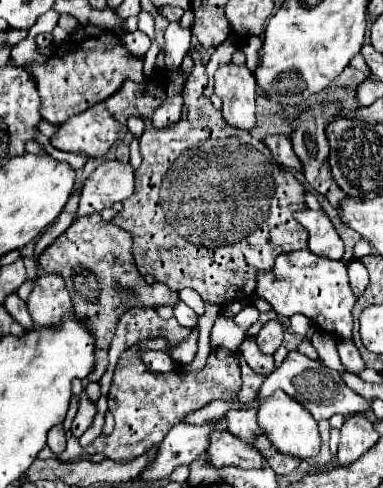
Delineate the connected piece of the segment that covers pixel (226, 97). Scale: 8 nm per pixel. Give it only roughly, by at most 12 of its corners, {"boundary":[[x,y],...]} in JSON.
{"boundary":[[247,66],[215,72],[229,126],[253,130],[255,78]]}

